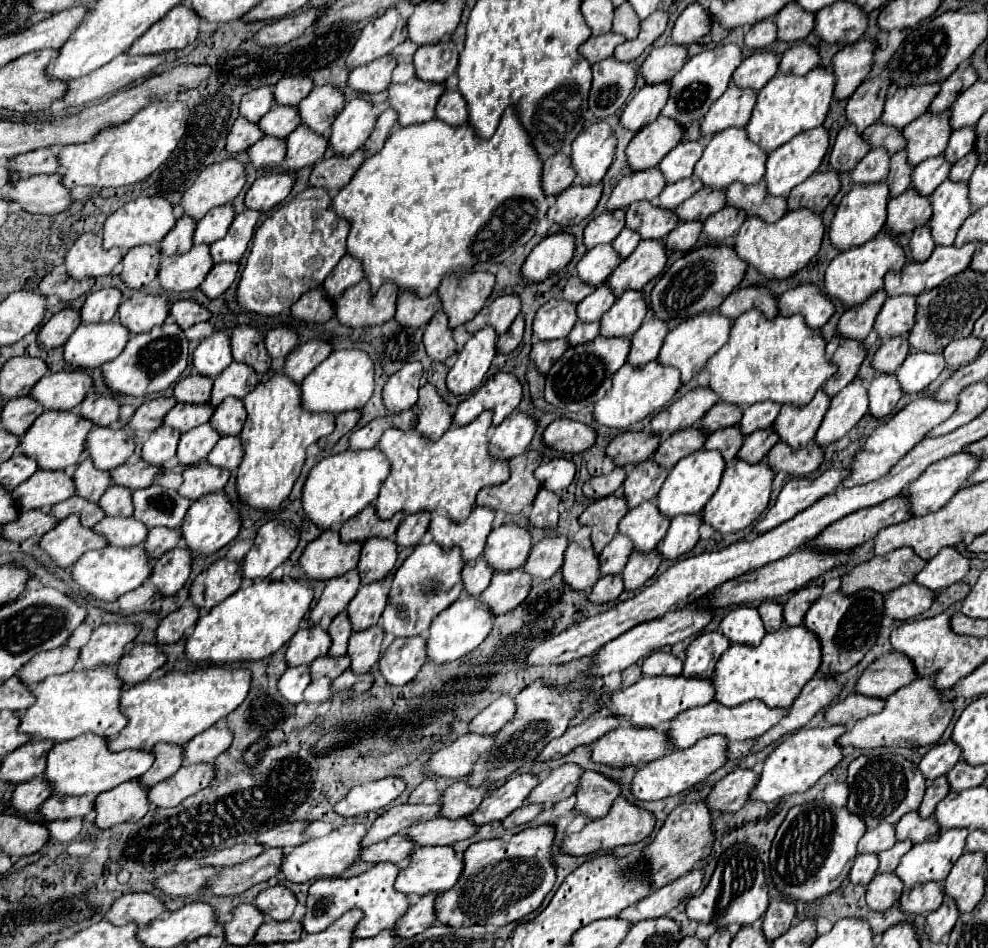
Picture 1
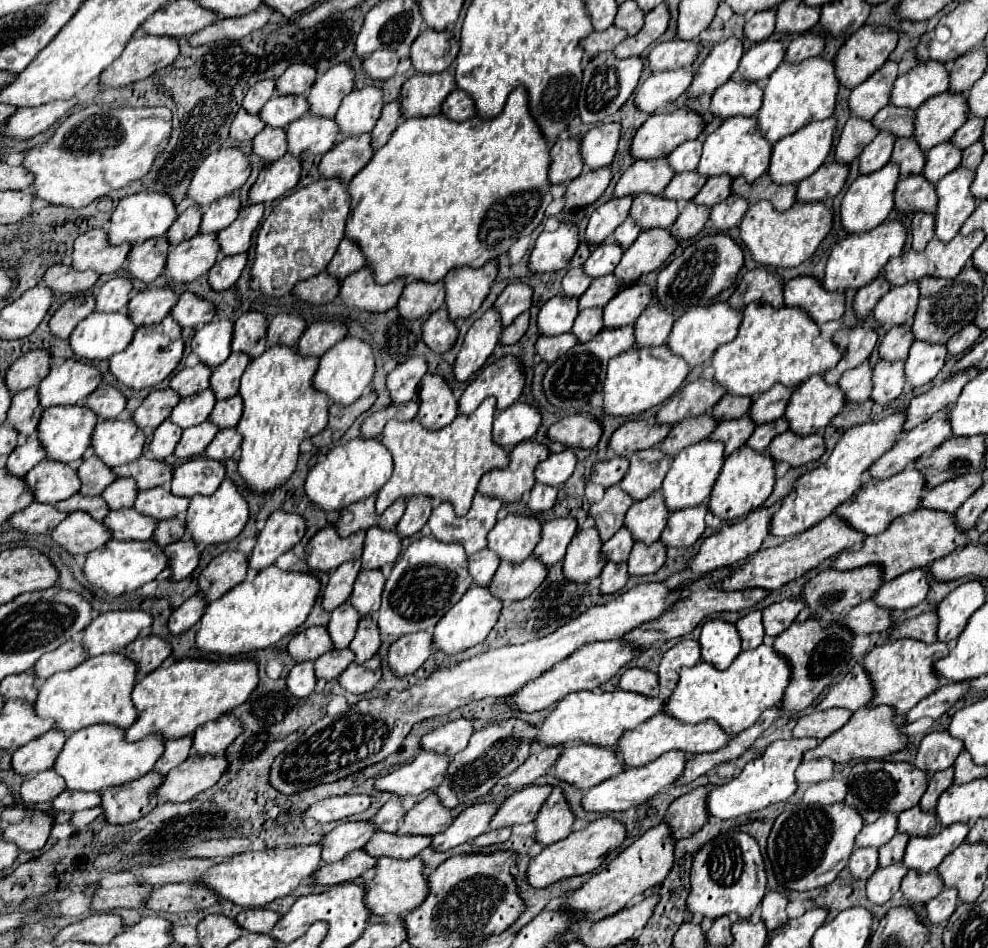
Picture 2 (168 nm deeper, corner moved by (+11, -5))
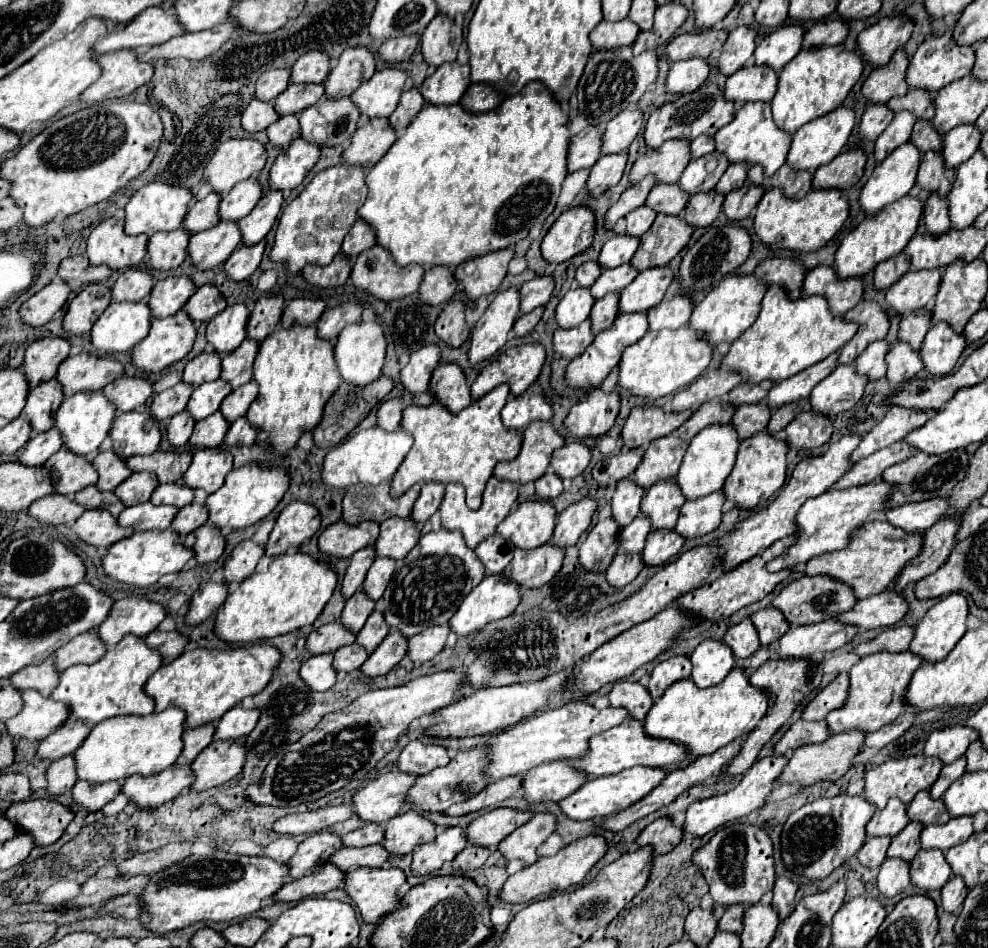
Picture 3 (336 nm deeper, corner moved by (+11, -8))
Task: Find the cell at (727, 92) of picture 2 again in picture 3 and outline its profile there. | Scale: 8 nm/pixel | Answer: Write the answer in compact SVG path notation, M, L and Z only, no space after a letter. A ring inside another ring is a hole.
M746 64L726 80L724 98L734 104L770 102L776 94L776 72L764 66Z

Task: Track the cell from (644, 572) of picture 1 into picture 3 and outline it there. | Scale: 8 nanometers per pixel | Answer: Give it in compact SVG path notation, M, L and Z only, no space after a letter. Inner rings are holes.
M660 530L650 532L646 538L646 546L642 550L644 566L664 566L672 556L680 552L684 538L678 536L674 530Z

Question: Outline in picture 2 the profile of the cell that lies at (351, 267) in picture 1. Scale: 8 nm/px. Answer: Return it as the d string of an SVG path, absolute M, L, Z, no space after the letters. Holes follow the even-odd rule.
M344 239L340 243L334 259L328 265L328 273L338 277L338 279L344 279L350 273L358 271L360 267L364 267L364 265L366 265L366 257L364 257L362 249L358 245L354 245L354 241Z

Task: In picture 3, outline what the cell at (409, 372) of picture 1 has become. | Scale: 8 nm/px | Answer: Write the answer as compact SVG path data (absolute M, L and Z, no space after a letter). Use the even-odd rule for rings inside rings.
M424 346L418 348L410 362L400 370L400 384L404 386L404 392L408 394L422 394L428 390L430 376L440 360L438 346Z

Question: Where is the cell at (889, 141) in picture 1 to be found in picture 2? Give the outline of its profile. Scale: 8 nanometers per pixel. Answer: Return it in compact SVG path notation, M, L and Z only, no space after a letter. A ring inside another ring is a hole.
M888 103L884 109L880 109L876 113L876 117L872 119L874 125L882 131L890 131L896 137L910 137L914 133L914 109L906 109L906 107L896 107L892 103Z

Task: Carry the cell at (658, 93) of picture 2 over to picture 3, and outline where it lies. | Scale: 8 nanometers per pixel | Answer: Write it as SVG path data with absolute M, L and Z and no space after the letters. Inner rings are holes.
M700 58L682 60L682 62L672 64L666 76L666 92L678 94L678 96L694 92L708 78L708 70L710 70L708 60L700 60Z

